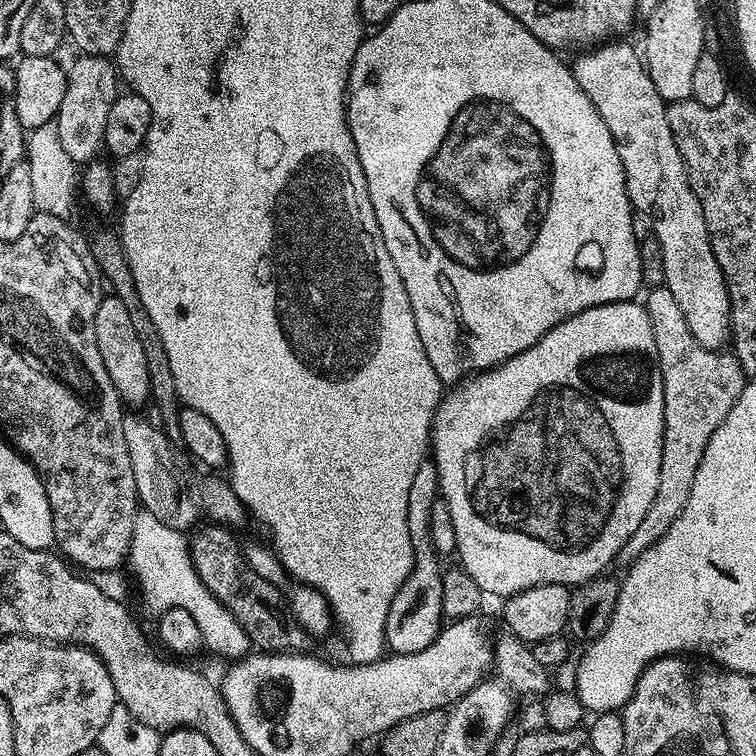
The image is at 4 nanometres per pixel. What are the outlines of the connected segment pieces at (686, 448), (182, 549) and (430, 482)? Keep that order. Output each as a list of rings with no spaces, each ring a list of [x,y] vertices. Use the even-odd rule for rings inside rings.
[[[653,288],[647,294],[646,307],[654,326],[664,387],[662,470],[658,470],[658,494],[654,494],[650,510],[646,510],[638,530],[630,534],[630,542],[626,542],[620,551],[618,560],[624,566],[633,564],[645,550],[654,546],[654,542],[670,530],[674,518],[682,514],[682,506],[686,506],[686,498],[690,498],[690,489],[694,486],[694,474],[698,474],[698,466],[702,463],[702,454],[706,454],[714,430],[722,426],[746,383],[735,355],[728,353],[727,356],[727,351],[702,346],[698,338],[690,334],[690,326],[686,326],[686,318],[682,318],[682,310],[668,288]]]
[[[143,510],[137,511],[128,560],[130,568],[132,564],[133,574],[136,575],[140,596],[153,614],[171,608],[187,610],[194,617],[198,630],[202,630],[204,648],[207,651],[217,652],[220,656],[232,656],[228,658],[239,658],[249,651],[250,643],[242,626],[238,624],[230,610],[203,585],[195,572],[189,539],[181,529],[166,526],[166,522],[158,522],[154,514]]]
[[[425,458],[418,466],[418,474],[414,474],[414,479],[410,481],[410,494],[406,497],[406,526],[414,557],[412,569],[406,582],[402,582],[402,586],[394,594],[394,602],[390,602],[384,627],[385,645],[393,653],[402,656],[426,650],[426,646],[436,640],[442,627],[444,582],[441,561],[437,557],[430,534],[430,510],[434,510],[434,502],[439,499],[441,494],[436,463],[431,458]]]

